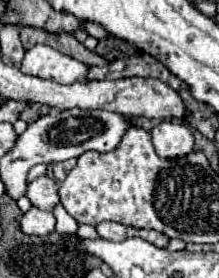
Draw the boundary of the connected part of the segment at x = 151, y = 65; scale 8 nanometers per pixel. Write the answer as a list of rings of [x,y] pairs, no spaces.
[[[138,53],[138,55],[126,57],[126,59],[118,59],[118,61],[108,63],[106,67],[88,69],[90,79],[126,79],[126,77],[136,77],[136,75],[160,79],[162,83],[170,85],[176,91],[182,87],[182,81],[148,53]]]

